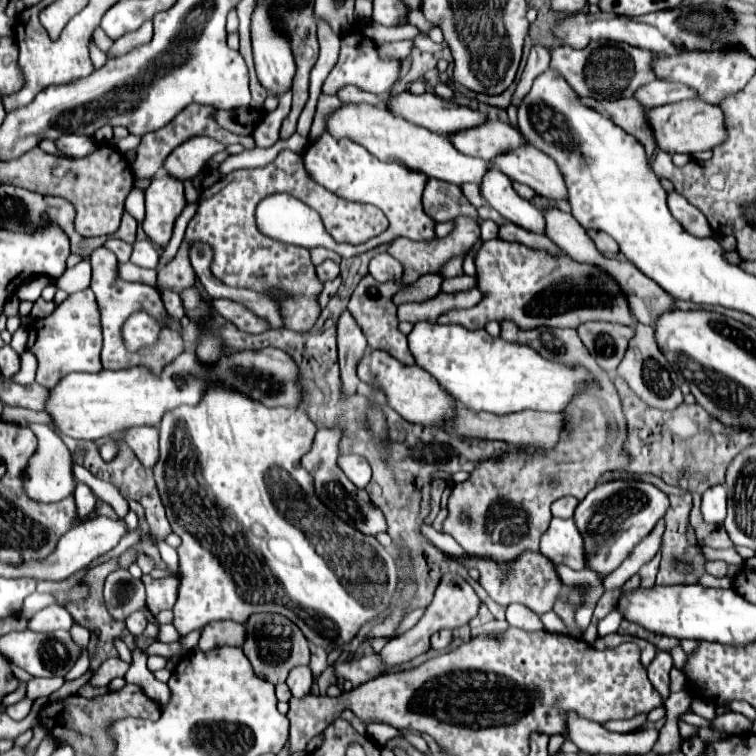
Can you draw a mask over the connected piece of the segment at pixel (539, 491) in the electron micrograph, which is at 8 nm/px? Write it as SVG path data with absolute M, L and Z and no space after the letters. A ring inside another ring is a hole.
M502 321L500 325L504 341L528 345L536 349L544 359L568 367L584 367L594 377L594 383L588 389L582 389L582 393L576 393L564 409L566 423L552 451L516 449L510 451L510 455L502 453L498 459L480 461L470 473L468 481L456 483L450 493L448 517L442 523L442 533L452 535L468 553L510 561L526 549L538 551L540 537L552 519L550 505L556 499L572 495L580 501L596 485L602 473L624 467L630 463L630 457L624 451L628 427L616 387L598 367L598 363L594 363L576 329L522 331L510 321ZM462 513L468 513L472 519L470 525L460 523Z

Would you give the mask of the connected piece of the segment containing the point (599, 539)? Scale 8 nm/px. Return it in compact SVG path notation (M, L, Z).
M644 481L598 483L576 507L574 523L584 541L586 567L602 579L630 555L630 551L654 529L668 509L668 495Z

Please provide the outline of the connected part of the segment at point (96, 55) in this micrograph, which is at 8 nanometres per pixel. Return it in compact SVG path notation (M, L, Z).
M93 38L90 40L89 44L89 52L90 52L90 58L92 60L92 63L95 67L95 69L100 69L102 66L105 65L107 61L107 55L106 53L102 52L94 43Z

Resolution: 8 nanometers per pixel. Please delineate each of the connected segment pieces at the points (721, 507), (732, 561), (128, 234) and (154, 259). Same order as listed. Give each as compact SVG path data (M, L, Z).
M714 485L704 491L700 513L704 523L722 525L722 519L726 517L726 489L722 485Z
M732 547L732 549L724 549L724 551L716 551L716 549L710 549L706 559L722 559L726 561L728 565L744 565L744 559L738 555L738 551Z
M124 213L124 219L122 219L122 225L120 225L120 229L114 233L114 237L118 237L118 239L122 239L122 241L126 241L126 243L134 243L134 239L136 239L136 221L134 221L134 217L130 217L128 213Z
M136 241L130 261L134 265L138 265L138 267L156 269L158 267L158 261L160 261L160 253L154 249L152 241Z

